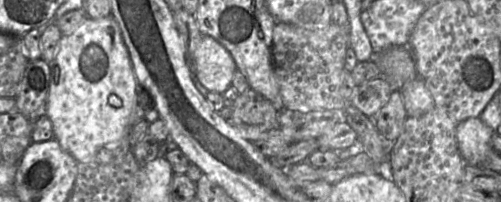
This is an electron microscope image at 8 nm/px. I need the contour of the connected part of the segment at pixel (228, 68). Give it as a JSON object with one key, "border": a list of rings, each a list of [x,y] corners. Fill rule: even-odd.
{"border":[[[202,35],[195,50],[192,74],[208,91],[222,94],[232,82],[236,64],[228,50],[217,40]]]}

